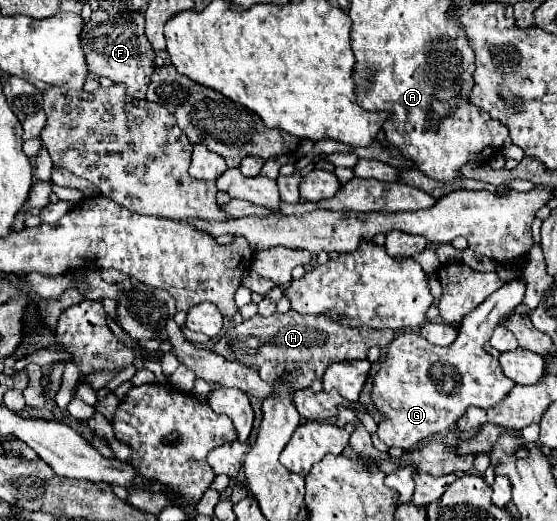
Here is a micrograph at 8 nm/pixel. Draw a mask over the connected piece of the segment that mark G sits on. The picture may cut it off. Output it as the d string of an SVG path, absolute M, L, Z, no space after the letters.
M523 278L505 282L483 304L479 304L475 312L469 312L463 318L459 336L451 346L433 346L417 332L403 332L389 344L371 392L375 406L385 416L377 428L377 438L383 444L389 448L399 446L411 450L421 440L455 426L467 408L491 408L511 392L515 382L503 374L499 362L483 350L483 344L491 338L499 320L523 302L523 296Z

